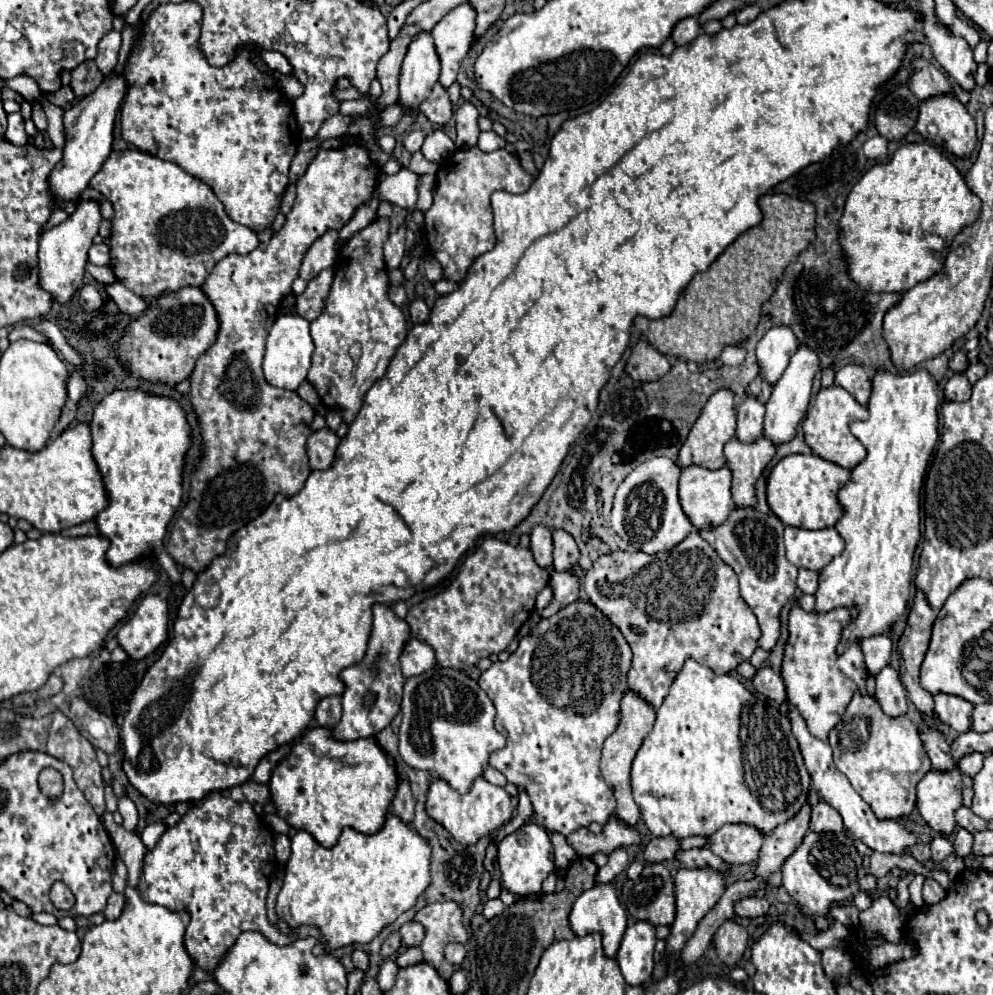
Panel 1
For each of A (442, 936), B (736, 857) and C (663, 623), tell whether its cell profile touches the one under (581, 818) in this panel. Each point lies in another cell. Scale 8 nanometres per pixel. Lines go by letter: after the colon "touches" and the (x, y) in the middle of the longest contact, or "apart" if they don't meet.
A: apart
B: apart
C: touches (620, 633)

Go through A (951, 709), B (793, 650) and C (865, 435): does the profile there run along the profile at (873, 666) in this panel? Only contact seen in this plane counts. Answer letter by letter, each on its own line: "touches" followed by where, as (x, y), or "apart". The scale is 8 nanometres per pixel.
A: apart
B: touches (863, 657)
C: touches (874, 635)

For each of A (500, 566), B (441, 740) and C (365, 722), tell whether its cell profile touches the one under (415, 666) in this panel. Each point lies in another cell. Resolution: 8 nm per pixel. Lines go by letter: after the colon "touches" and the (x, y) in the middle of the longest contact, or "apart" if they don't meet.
A: touches (429, 646)
B: touches (421, 673)
C: touches (399, 659)

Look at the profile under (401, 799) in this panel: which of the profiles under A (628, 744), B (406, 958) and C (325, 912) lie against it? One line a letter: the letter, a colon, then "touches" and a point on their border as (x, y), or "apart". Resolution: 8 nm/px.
A: apart
B: apart
C: touches (400, 817)

